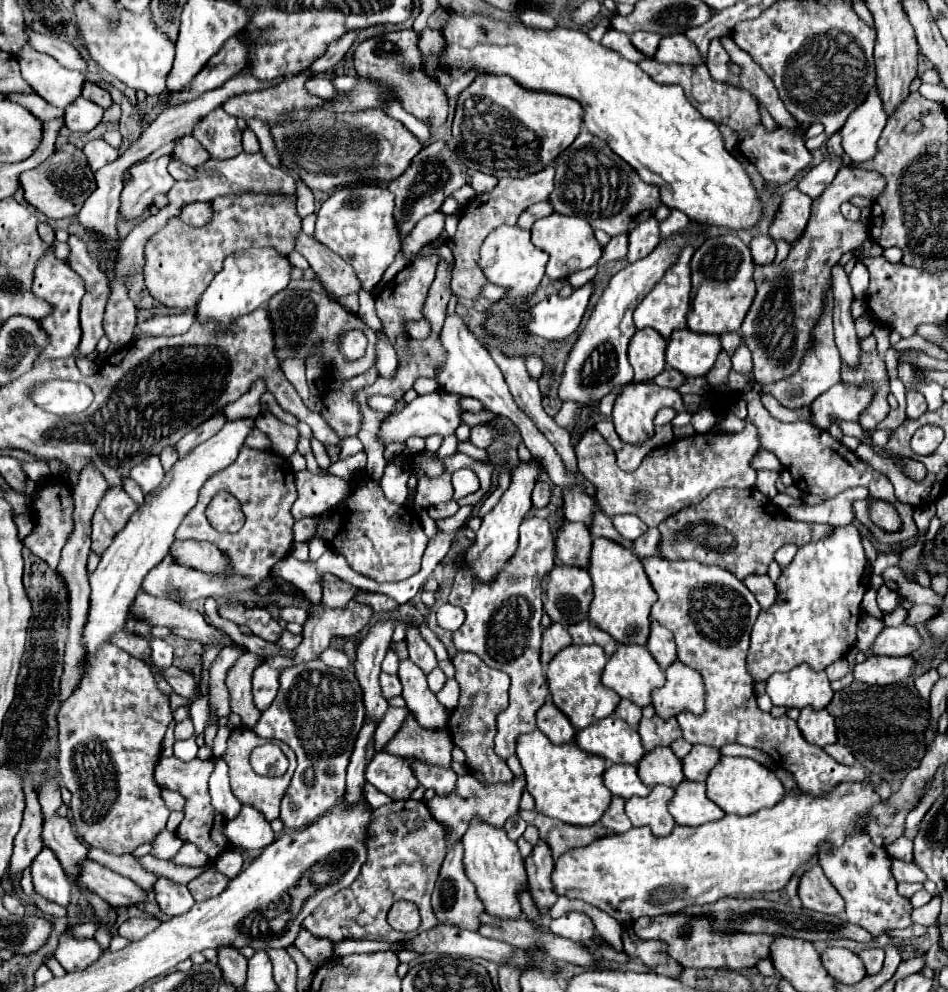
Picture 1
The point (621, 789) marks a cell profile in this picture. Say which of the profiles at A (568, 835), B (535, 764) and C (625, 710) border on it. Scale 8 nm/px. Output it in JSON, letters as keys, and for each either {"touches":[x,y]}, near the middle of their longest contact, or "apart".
{"A":"apart","B":{"touches":[604,783]},"C":"apart"}

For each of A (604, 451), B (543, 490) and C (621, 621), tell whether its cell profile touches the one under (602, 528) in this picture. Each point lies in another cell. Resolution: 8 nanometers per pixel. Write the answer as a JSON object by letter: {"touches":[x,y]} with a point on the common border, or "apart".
{"A":{"touches":[604,513]},"B":"apart","C":{"touches":[614,540]}}

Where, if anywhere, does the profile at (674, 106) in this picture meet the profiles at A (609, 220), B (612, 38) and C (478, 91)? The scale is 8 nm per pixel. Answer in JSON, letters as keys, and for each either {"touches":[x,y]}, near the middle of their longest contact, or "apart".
{"A":{"touches":[625,162]},"B":{"touches":[619,53]},"C":{"touches":[539,90]}}

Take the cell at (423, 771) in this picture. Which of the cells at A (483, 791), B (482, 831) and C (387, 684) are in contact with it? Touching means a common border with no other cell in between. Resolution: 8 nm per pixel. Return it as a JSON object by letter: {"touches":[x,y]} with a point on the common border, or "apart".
{"A":{"touches":[450,792]},"B":"apart","C":"apart"}

